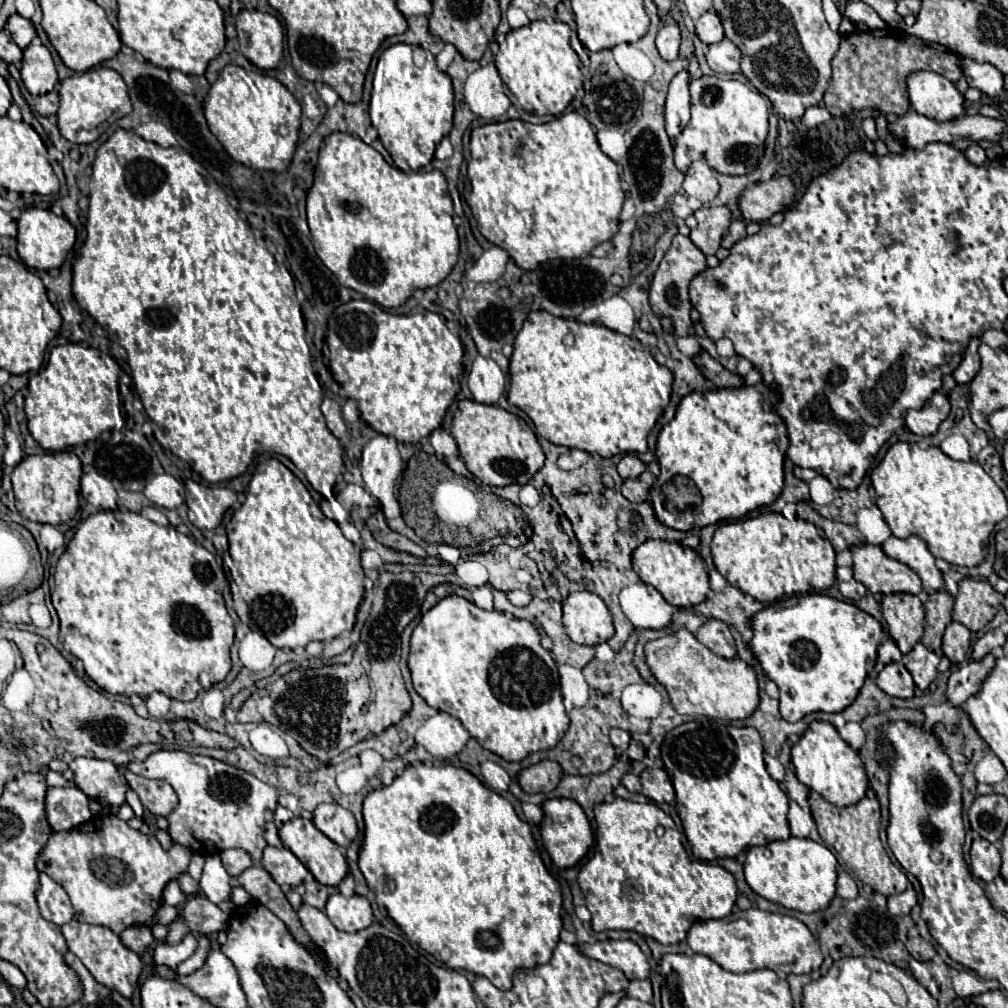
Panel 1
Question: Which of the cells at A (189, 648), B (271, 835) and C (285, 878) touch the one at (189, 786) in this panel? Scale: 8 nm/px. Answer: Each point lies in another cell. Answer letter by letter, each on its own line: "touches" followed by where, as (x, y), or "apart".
A: apart
B: touches (262, 832)
C: touches (261, 854)

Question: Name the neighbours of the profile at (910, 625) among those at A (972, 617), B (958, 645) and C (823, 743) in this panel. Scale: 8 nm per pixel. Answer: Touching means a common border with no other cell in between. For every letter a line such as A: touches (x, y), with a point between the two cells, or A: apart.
A: apart
B: apart
C: apart

